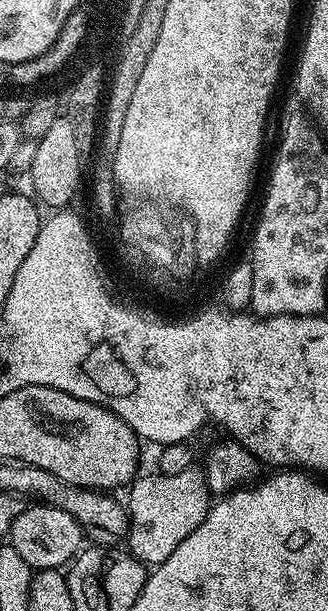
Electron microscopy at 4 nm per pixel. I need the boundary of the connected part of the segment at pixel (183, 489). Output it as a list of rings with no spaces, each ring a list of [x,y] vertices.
[[[201,468],[180,471],[180,475],[158,473],[153,476],[139,476],[129,486],[130,532],[124,538],[128,552],[147,567],[164,563],[164,559],[168,559],[168,555],[172,555],[172,551],[176,551],[176,547],[206,521],[212,504],[212,494]]]

